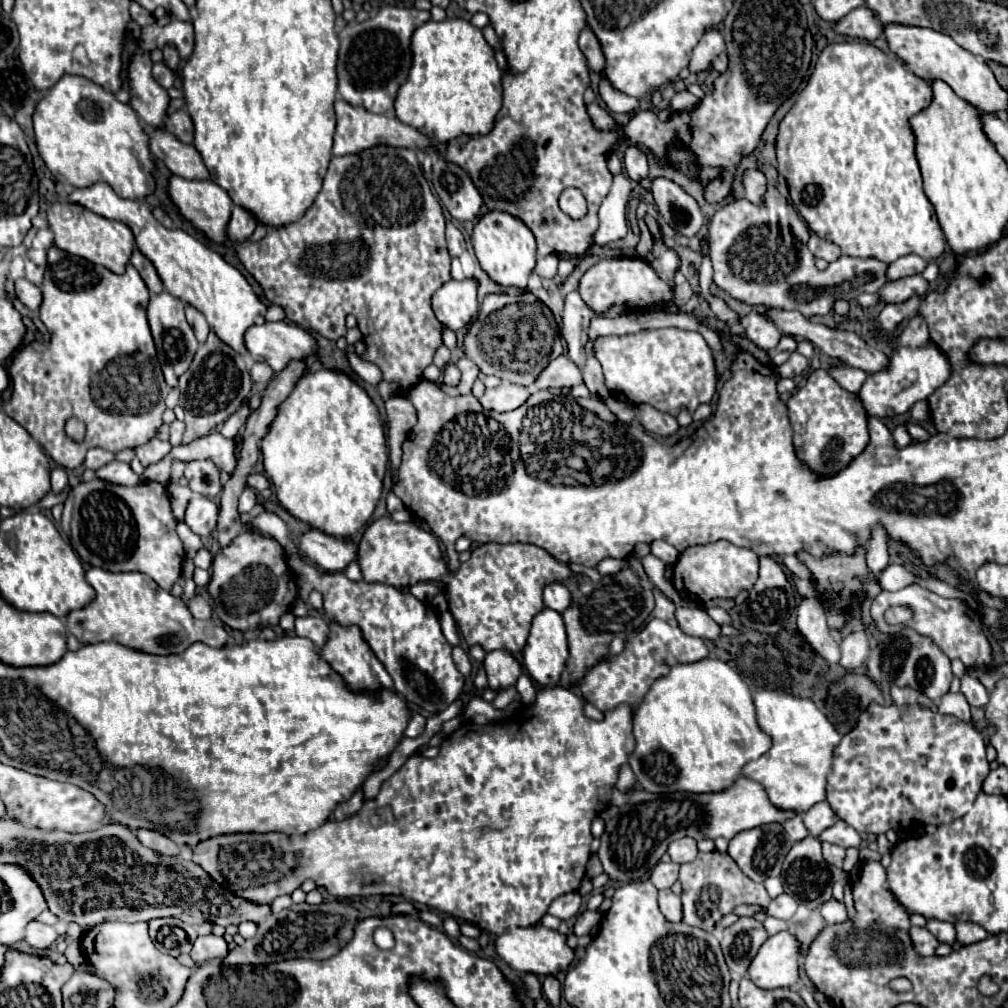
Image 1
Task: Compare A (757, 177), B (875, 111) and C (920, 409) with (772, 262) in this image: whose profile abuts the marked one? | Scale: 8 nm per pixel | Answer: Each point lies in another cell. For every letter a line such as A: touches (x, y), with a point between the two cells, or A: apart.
A: touches (761, 198)
B: touches (865, 258)
C: apart

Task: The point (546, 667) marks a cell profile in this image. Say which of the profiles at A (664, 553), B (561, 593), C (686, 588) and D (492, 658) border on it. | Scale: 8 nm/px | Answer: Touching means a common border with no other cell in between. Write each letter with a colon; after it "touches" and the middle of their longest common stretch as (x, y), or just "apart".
A: apart
B: touches (553, 609)
C: apart
D: touches (521, 664)

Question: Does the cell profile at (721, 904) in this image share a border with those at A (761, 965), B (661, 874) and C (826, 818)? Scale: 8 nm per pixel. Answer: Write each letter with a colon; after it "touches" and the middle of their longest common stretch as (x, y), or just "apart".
A: apart
B: touches (679, 871)
C: apart

